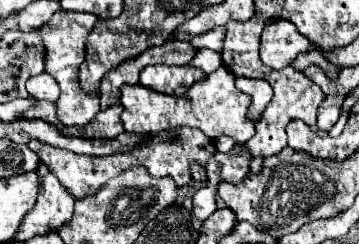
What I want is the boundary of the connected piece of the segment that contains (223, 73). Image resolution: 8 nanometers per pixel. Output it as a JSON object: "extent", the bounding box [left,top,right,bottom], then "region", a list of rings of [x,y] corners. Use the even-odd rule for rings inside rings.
{"extent":[122,66,254,142],"region":[[[220,66],[214,74],[208,74],[204,82],[196,82],[184,96],[168,96],[150,92],[144,86],[124,86],[122,88],[122,122],[126,132],[134,134],[158,134],[162,130],[190,126],[202,130],[210,140],[226,134],[234,142],[248,142],[254,136],[254,122],[246,122],[246,106],[250,96],[242,94],[234,84],[234,74]]]}

